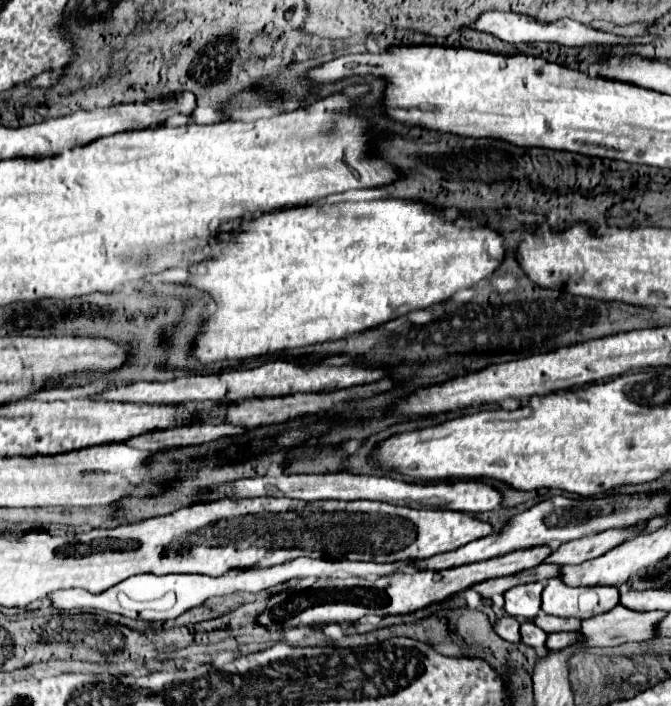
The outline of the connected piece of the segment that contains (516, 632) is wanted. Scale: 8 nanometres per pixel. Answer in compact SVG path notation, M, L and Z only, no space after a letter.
M504 616L500 620L500 626L496 628L496 632L498 632L498 636L502 636L504 640L514 642L514 644L518 644L520 638L522 638L520 636L520 622L516 618L512 618L512 616Z

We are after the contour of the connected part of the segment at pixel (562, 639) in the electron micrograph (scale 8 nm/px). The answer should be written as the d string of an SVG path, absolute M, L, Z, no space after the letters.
M558 632L558 634L550 634L550 638L546 640L546 648L550 650L562 650L562 648L568 648L572 642L578 644L582 642L582 634L580 632Z

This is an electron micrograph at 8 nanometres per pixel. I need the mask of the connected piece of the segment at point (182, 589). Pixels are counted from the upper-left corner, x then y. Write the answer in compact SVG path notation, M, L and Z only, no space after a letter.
M296 558L272 568L246 568L246 570L236 570L236 572L226 572L218 578L214 576L206 576L206 574L164 574L164 576L156 576L156 574L136 574L126 578L124 582L120 582L118 586L112 586L110 590L102 592L102 594L90 594L86 590L74 588L74 590L58 590L54 594L50 594L50 600L56 608L60 610L72 610L72 608L80 608L80 610L106 610L106 612L116 612L128 618L136 618L136 620L144 620L144 622L156 622L156 620L172 620L178 618L180 614L202 606L206 600L210 598L218 598L218 596L230 596L230 594L238 594L238 592L262 592L268 590L272 586L284 584L292 578L322 578L326 576L366 576L366 578L380 578L380 576L388 576L392 572L396 572L400 566L412 566L416 560L402 560L402 562L388 562L388 564L376 564L376 562L324 562L320 560L312 560L312 558Z

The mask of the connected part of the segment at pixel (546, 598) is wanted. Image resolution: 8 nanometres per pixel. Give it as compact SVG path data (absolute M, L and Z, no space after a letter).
M552 578L542 592L542 610L560 618L590 618L618 604L620 592L614 586L570 588L560 578Z

